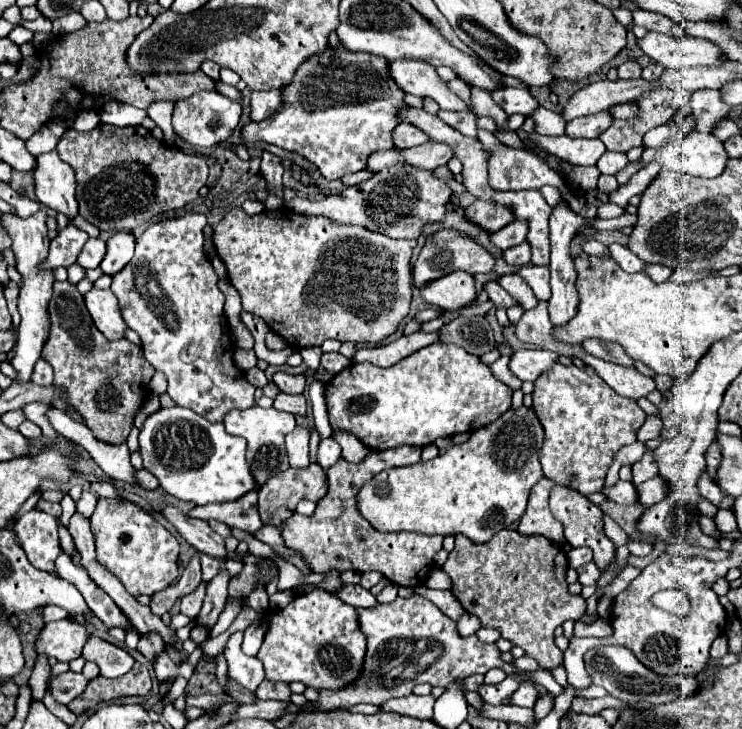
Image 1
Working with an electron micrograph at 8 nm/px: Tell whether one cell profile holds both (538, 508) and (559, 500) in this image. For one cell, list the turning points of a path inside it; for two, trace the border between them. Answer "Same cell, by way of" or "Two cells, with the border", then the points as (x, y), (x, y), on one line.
Two cells, with the border (558, 485), (551, 492), (549, 506), (552, 515), (563, 525), (563, 536), (565, 536), (567, 543)

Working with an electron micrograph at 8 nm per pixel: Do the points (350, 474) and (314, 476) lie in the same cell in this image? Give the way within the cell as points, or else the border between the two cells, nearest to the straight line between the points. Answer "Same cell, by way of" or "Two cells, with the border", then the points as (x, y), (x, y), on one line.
Two cells, with the border (317, 504), (317, 502), (320, 502), (326, 496), (328, 490), (327, 475), (325, 470)

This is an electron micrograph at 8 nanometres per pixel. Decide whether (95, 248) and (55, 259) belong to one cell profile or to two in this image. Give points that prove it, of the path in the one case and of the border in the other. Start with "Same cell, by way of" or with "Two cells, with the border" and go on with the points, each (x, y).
Two cells, with the border (77, 263), (78, 257), (80, 256), (80, 253), (82, 252), (82, 249), (84, 248), (84, 245), (86, 244), (86, 241), (88, 241), (89, 238)

